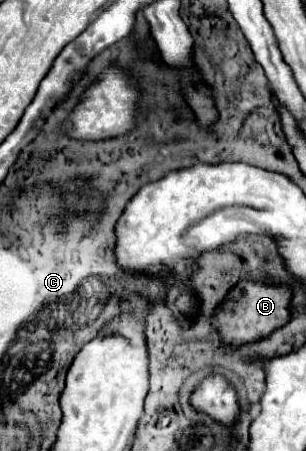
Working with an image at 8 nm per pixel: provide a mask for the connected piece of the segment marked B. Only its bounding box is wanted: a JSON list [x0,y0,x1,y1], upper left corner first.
[215,281,289,345]

